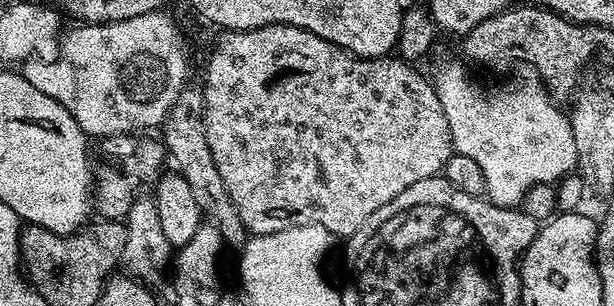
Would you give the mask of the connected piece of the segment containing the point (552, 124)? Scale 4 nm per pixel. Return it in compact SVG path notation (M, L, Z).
M460 59L441 64L431 76L433 89L439 102L443 102L443 114L447 114L447 126L451 126L453 151L456 155L472 158L479 170L483 170L485 196L501 208L517 208L525 192L536 184L556 185L578 167L575 134L572 119L560 108L548 88L540 79L525 80L522 84L509 84L506 88L493 88L484 92L469 77L466 65Z

